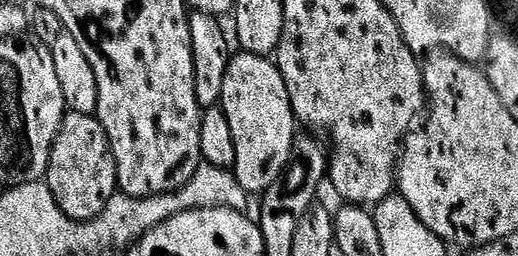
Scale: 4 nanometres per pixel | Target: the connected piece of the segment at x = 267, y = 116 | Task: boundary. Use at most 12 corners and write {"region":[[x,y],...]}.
{"region":[[229,58],[218,104],[242,189],[292,162],[298,120],[271,58]]}

